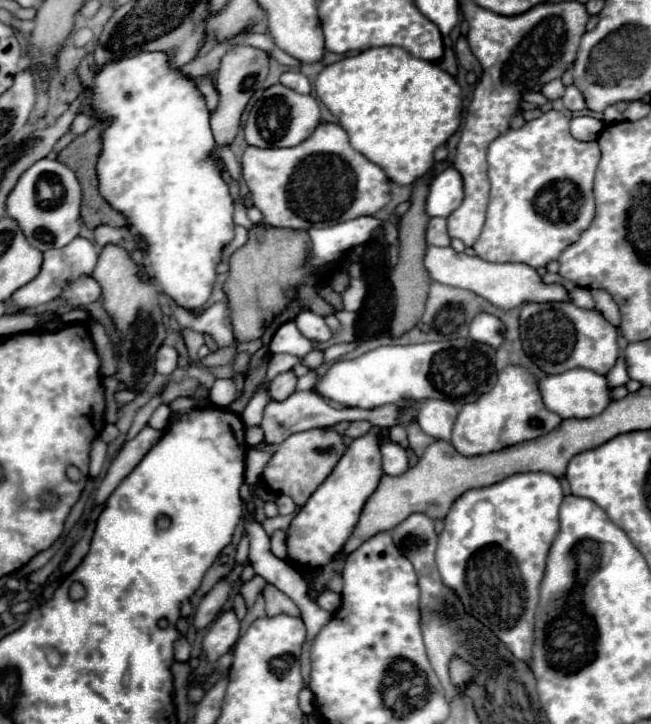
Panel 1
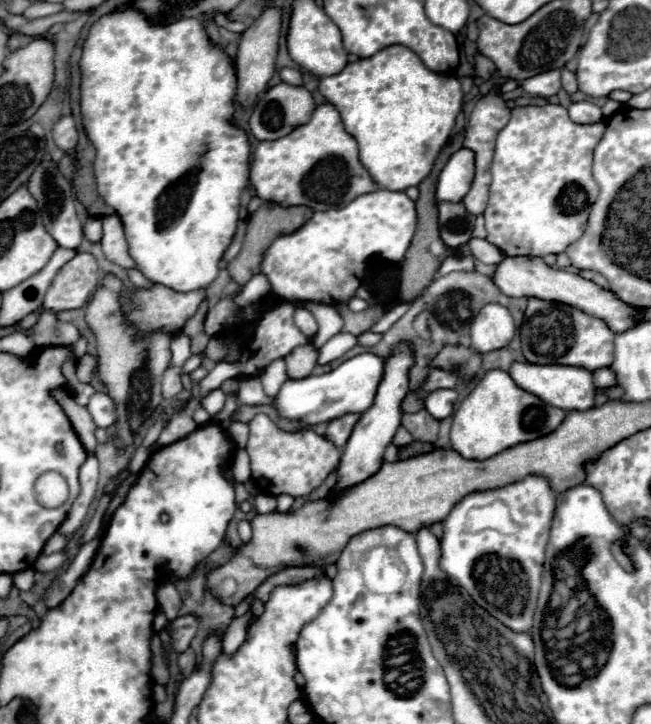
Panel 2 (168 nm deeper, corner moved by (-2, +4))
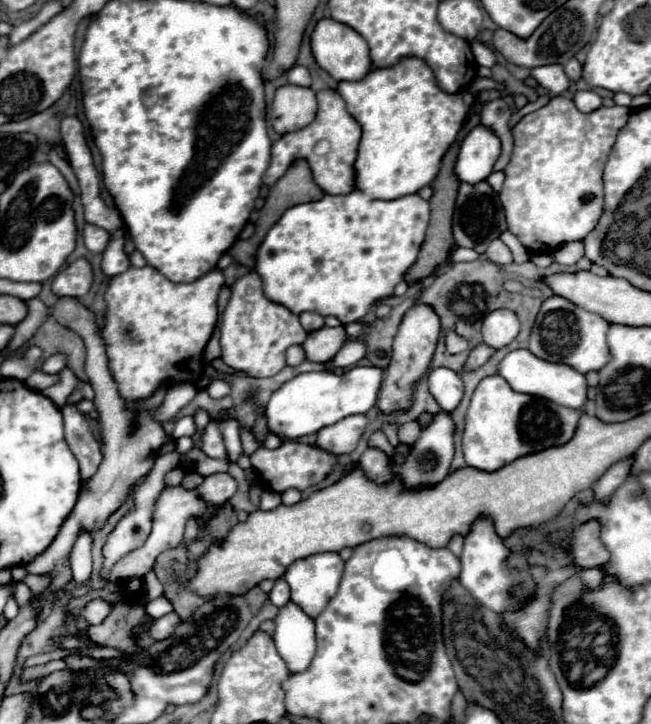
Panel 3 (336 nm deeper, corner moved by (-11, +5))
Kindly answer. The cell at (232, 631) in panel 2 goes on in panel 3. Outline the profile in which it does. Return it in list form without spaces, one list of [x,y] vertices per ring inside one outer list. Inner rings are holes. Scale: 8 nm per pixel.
[[[279,578],[279,580],[275,582],[271,594],[269,594],[269,600],[271,600],[273,604],[283,604],[283,606],[285,606],[285,604],[289,602],[289,596],[291,596],[291,592],[289,592],[287,582],[285,582],[283,578]]]

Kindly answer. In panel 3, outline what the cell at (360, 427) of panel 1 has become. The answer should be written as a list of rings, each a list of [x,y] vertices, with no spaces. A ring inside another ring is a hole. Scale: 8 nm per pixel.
[[[357,414],[351,418],[343,418],[343,422],[337,422],[335,426],[325,426],[317,434],[315,446],[321,450],[327,450],[331,454],[349,454],[355,450],[363,430],[367,424],[367,416]]]

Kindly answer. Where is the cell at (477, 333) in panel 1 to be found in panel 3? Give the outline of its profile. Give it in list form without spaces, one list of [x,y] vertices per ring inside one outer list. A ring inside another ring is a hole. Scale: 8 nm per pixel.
[[[495,310],[483,322],[483,342],[491,348],[507,346],[519,334],[519,318],[511,310]]]

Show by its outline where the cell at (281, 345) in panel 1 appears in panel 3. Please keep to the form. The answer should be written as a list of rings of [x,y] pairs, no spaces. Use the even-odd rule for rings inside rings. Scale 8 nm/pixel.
[[[249,272],[237,278],[231,286],[231,298],[221,316],[221,348],[223,362],[233,370],[245,372],[253,378],[267,378],[285,368],[285,350],[291,344],[301,344],[307,338],[299,316],[291,314],[285,306],[265,298],[261,278],[257,272]]]

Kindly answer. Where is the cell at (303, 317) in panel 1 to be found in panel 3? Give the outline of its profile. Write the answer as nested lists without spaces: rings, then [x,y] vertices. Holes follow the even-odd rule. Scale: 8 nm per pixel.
[[[303,312],[303,314],[299,314],[299,320],[307,332],[313,332],[313,330],[319,330],[325,326],[323,316],[319,316],[315,312]]]

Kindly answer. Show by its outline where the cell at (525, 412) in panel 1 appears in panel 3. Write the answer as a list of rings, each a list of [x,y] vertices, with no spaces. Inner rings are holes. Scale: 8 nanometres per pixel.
[[[499,374],[487,376],[473,392],[465,416],[465,430],[463,430],[465,462],[471,468],[483,472],[495,472],[521,456],[535,454],[553,446],[563,446],[573,438],[579,416],[581,416],[579,410],[559,406],[539,396],[511,390],[511,386]]]

